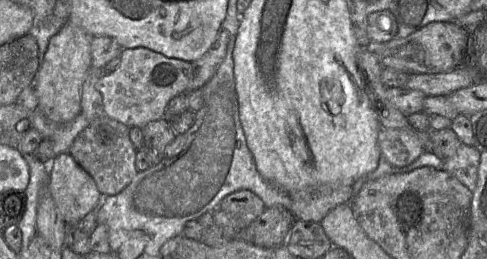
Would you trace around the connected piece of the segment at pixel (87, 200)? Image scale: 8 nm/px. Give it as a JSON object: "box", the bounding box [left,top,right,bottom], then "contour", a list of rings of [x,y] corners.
{"box":[49,153,101,225],"contour":[[[69,153],[55,156],[49,166],[49,190],[68,225],[76,225],[101,199],[93,178]]]}

